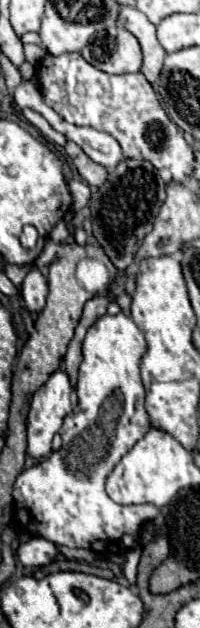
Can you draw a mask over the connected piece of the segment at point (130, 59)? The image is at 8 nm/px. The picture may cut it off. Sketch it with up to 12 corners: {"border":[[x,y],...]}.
{"border":[[126,28],[98,32],[80,54],[108,74],[138,72],[140,44]]}

